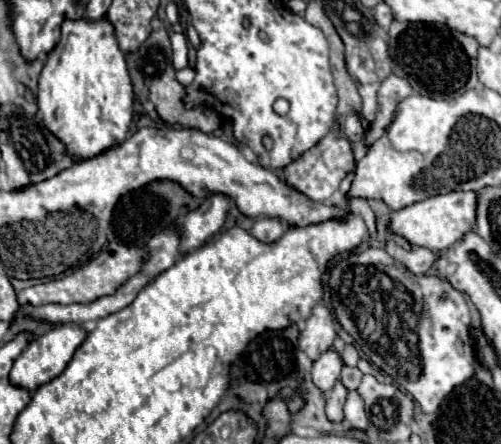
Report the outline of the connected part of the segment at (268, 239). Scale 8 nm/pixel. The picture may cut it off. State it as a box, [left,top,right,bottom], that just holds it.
[251,217,287,243]

